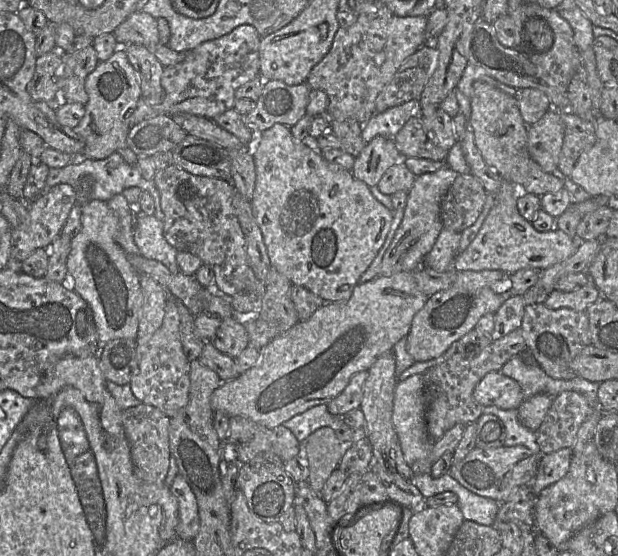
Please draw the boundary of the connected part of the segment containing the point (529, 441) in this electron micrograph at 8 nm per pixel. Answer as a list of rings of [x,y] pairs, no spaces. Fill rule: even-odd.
[[[486,406],[483,407],[483,413],[494,415],[503,422],[506,430],[504,446],[522,445],[540,457],[542,453],[537,444],[536,431],[530,430],[520,422],[517,410],[505,410],[495,406]]]

